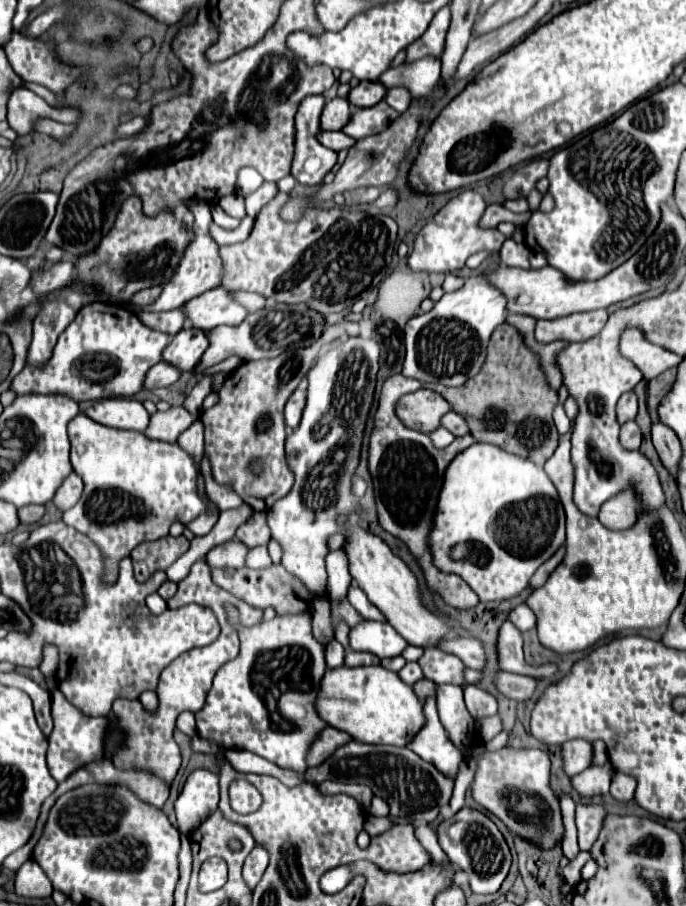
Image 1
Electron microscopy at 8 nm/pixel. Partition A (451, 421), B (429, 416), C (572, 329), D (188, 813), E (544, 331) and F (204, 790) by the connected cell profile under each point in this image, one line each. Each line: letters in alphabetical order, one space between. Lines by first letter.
A
B
C E
D F

